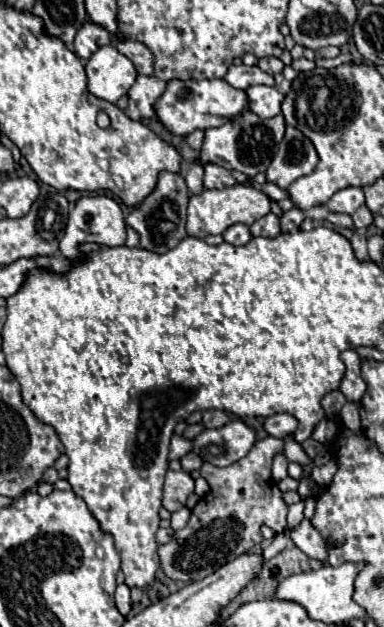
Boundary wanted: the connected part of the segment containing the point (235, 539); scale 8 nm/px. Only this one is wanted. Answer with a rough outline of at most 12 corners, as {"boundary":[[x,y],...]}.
{"boundary":[[280,438],[258,440],[158,546],[178,582],[202,580],[286,528],[270,474]]}

